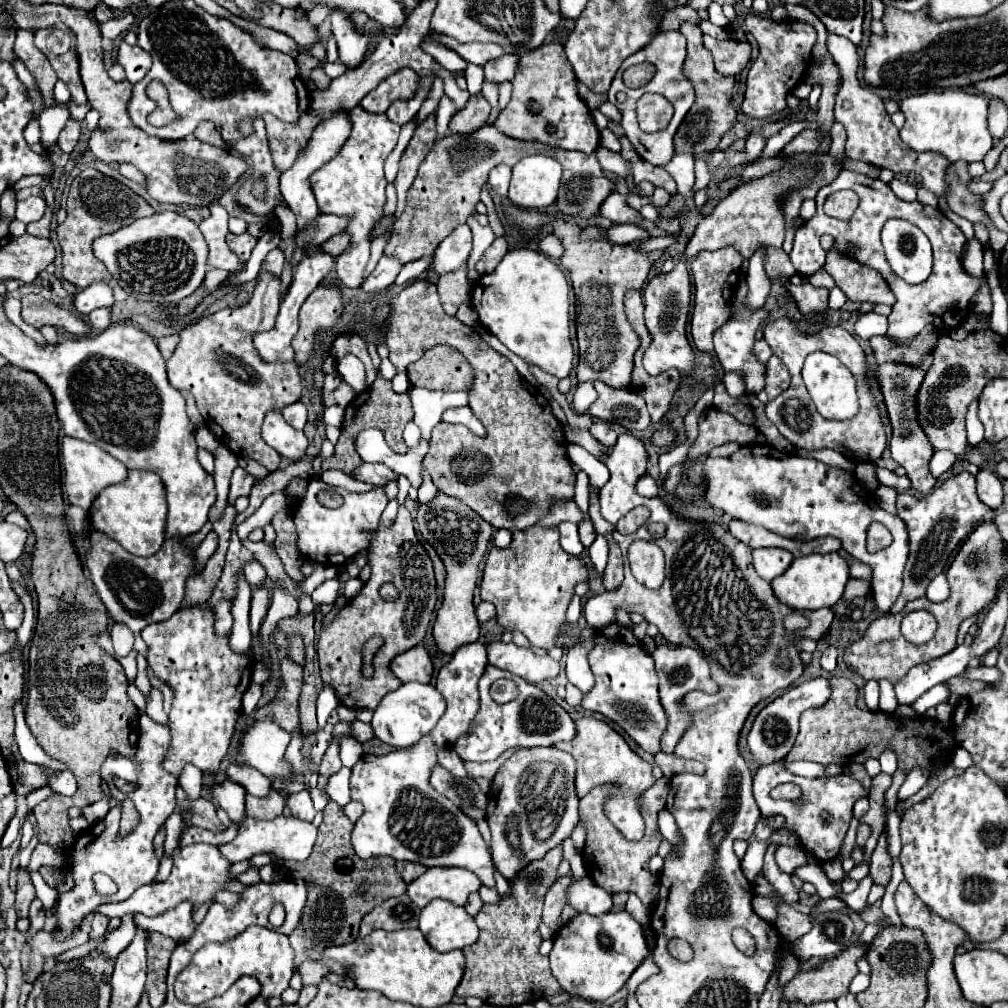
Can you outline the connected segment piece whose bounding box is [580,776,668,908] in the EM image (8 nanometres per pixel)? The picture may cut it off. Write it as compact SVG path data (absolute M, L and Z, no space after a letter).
M660 778L656 780L648 790L644 790L638 796L642 814L646 814L646 834L640 842L628 842L626 838L622 838L622 834L614 828L614 824L606 818L604 814L604 804L608 800L608 794L614 792L614 784L600 784L596 788L592 788L584 798L580 798L580 818L586 820L586 846L582 850L582 858L584 858L584 866L588 870L588 876L606 892L610 894L618 894L618 892L634 892L646 908L654 906L658 900L658 880L654 876L650 876L648 870L648 862L650 858L658 852L658 844L660 844L660 832L656 826L656 816L658 812L664 808L666 804L666 792L668 792L668 778Z

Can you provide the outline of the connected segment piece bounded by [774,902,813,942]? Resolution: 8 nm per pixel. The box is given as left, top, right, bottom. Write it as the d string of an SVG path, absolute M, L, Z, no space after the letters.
M780 902L780 908L778 908L778 918L776 918L776 928L780 930L780 934L786 938L786 940L796 940L798 936L806 934L812 927L812 916L798 912L798 910L792 910L786 902Z

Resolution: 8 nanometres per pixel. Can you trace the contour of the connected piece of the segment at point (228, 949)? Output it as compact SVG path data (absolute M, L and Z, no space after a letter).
M260 926L246 928L246 932L242 932L240 938L228 940L226 944L207 944L194 955L194 962L190 964L190 968L186 968L178 976L174 984L176 998L184 1004L202 1004L206 1000L222 996L232 986L232 982L236 982L244 974L254 976L260 982L260 994L264 998L278 998L288 988L288 982L294 974L294 952L290 948L288 936Z

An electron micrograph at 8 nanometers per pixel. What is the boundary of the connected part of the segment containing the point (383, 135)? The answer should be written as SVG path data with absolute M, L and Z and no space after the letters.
M362 106L348 110L348 120L352 124L348 140L332 160L322 164L310 176L310 188L322 214L336 214L348 218L344 234L350 236L350 244L336 258L336 276L346 288L358 288L362 284L362 276L370 260L370 234L384 214L384 188L388 184L384 176L384 160L398 142L400 126L388 120L386 114L370 114Z

